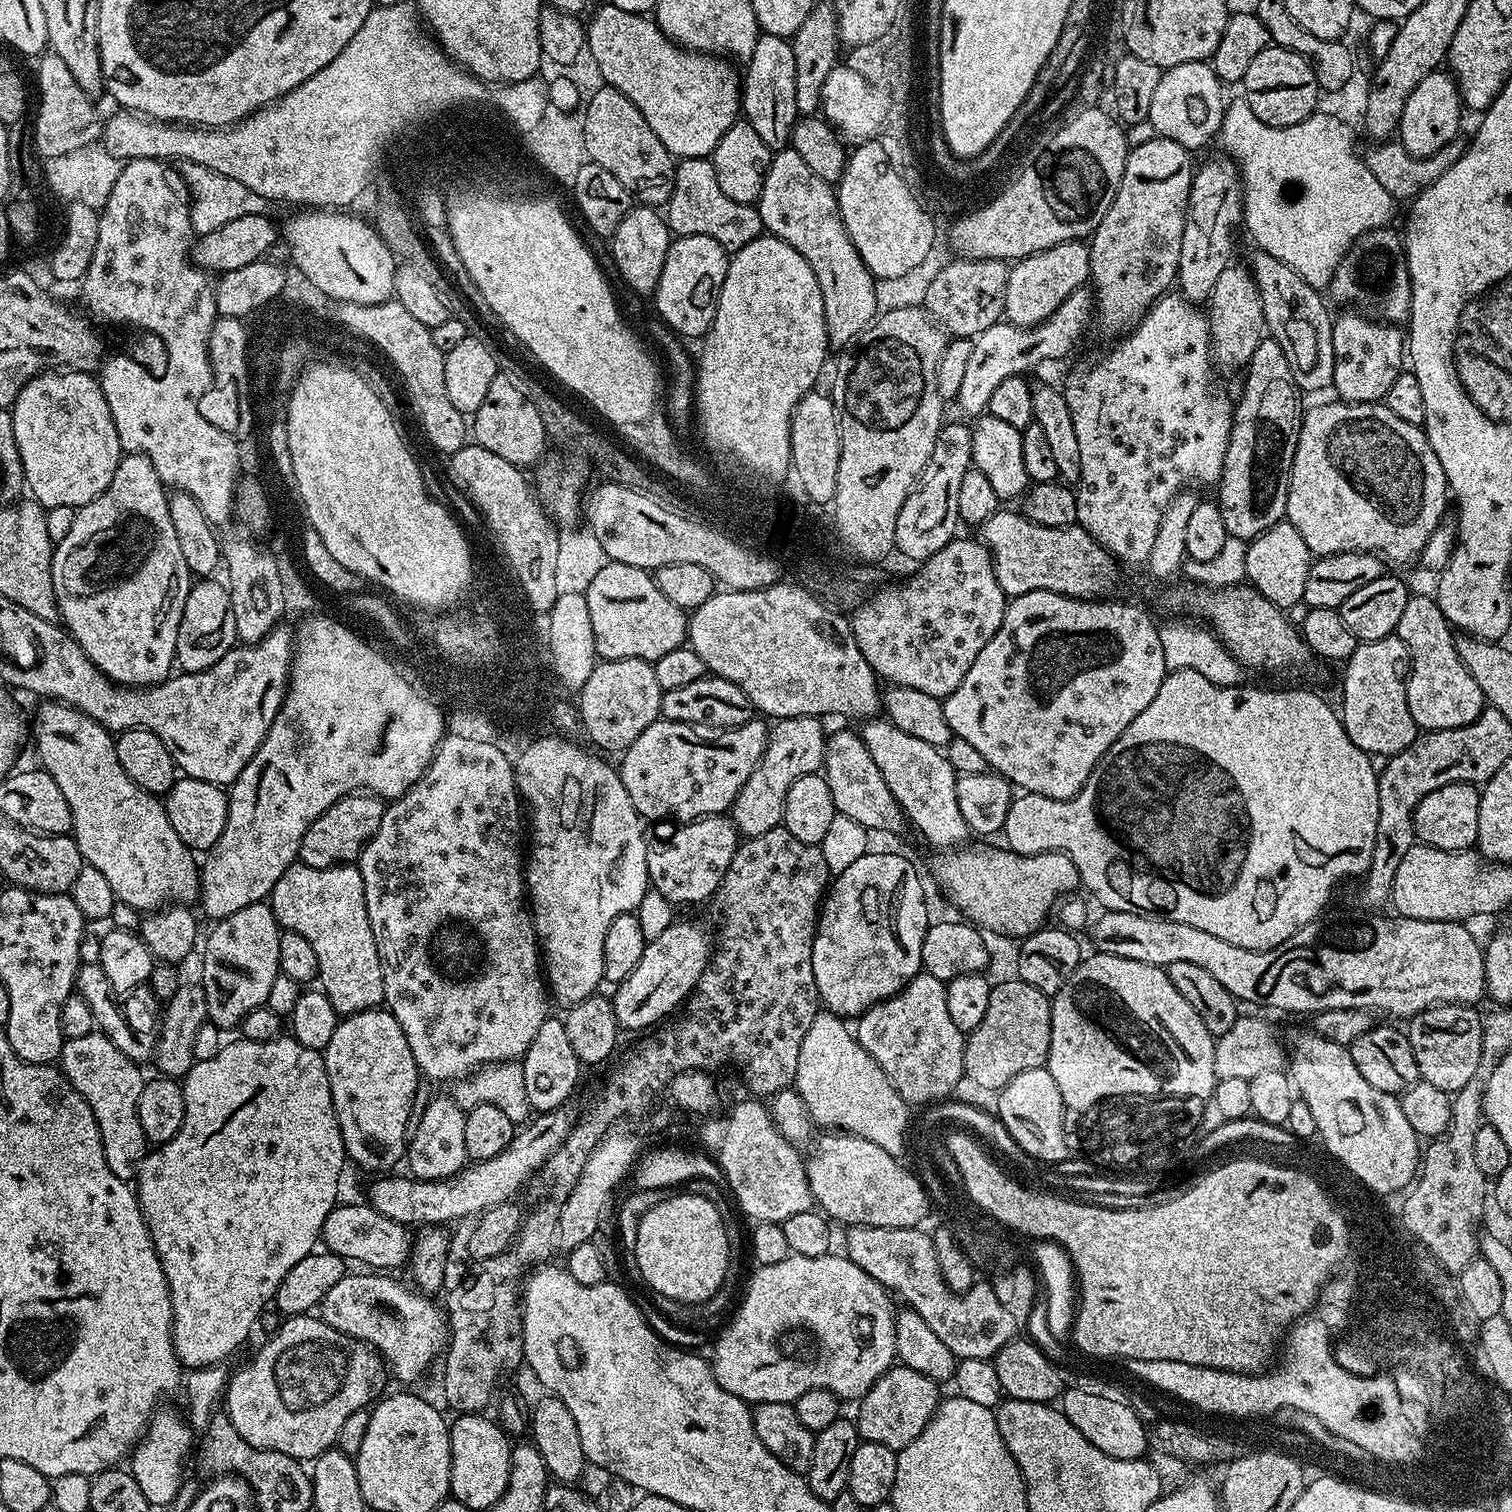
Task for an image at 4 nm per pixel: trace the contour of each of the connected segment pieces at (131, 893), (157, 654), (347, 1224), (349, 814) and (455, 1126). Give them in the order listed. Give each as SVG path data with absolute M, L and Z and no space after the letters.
M44 702L41 704L44 705L36 712L36 752L40 755L38 764L39 767L50 774L50 778L54 778L54 782L58 782L58 790L62 790L62 795L66 797L66 802L70 802L70 810L72 811L71 835L76 841L85 864L94 866L94 870L99 870L106 877L106 882L110 882L110 890L114 890L117 901L128 903L141 914L154 912L173 904L191 905L200 895L202 872L198 867L198 860L195 860L197 857L194 855L193 849L187 848L182 842L182 838L178 838L174 826L170 826L170 818L164 809L163 799L159 795L142 790L142 786L134 783L130 778L130 774L126 774L126 770L122 770L122 762L118 762L118 750L116 749L113 733L102 727L98 722L94 722L94 718L82 714L79 710L72 708L68 704L59 702Z
M130 452L121 455L118 470L114 470L114 478L110 478L110 486L98 494L89 504L75 509L72 525L64 537L59 537L58 543L52 550L52 581L56 595L56 610L63 627L82 646L86 658L106 674L116 684L123 684L126 688L150 688L154 684L163 684L169 676L173 675L176 664L176 647L178 646L178 630L182 626L182 614L186 610L186 598L190 594L194 577L190 566L186 566L186 557L182 554L178 542L178 533L174 530L174 521L170 518L168 505L169 493L166 485L158 478L158 470L154 470L154 462L146 458L142 452Z
M368 1202L362 1204L344 1204L333 1208L326 1218L322 1233L322 1244L327 1251L344 1257L345 1261L357 1260L357 1265L367 1266L372 1270L403 1269L412 1254L413 1233L405 1225L386 1218Z
M371 794L343 796L330 810L326 810L306 830L300 843L299 863L315 868L329 868L335 864L351 864L359 861L360 851L382 823L386 804L380 797Z
M451 1095L436 1096L421 1112L419 1109L418 1119L411 1129L406 1145L407 1171L419 1180L445 1180L455 1176L468 1163L465 1109L459 1108Z

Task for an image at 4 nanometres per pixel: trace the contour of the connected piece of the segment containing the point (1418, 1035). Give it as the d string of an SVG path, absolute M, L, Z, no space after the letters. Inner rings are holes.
M1435 1004L1407 1021L1406 1035L1414 1050L1414 1062L1418 1062L1420 1078L1430 1082L1430 1086L1438 1086L1438 1090L1455 1094L1462 1090L1462 1086L1466 1086L1466 1082L1470 1082L1476 1076L1482 1054L1484 1029L1481 1013L1478 1014L1476 1011L1475 1007L1467 1004Z

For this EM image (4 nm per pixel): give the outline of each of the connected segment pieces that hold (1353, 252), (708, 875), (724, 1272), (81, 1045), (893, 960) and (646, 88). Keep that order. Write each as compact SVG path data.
M1395 227L1375 228L1366 234L1362 234L1352 243L1351 248L1342 258L1342 262L1334 270L1334 278L1328 284L1327 295L1332 295L1331 303L1344 304L1349 309L1355 310L1362 316L1381 321L1386 324L1403 325L1410 314L1410 298L1412 287L1410 286L1410 274L1404 257L1404 242L1399 231Z
M727 815L701 816L699 820L681 823L668 840L654 838L646 846L649 885L673 906L700 904L715 896L726 870L736 853L738 833Z
M680 1190L665 1195L664 1200L643 1214L638 1222L637 1244L630 1252L636 1257L636 1268L640 1271L641 1278L656 1291L654 1293L657 1297L703 1305L723 1286L724 1279L728 1276L730 1251L725 1225L726 1222L715 1208L715 1202L700 1195L698 1191Z
M93 1030L82 1038L65 1039L58 1067L74 1090L86 1098L90 1110L94 1110L106 1166L110 1166L118 1178L131 1181L138 1171L137 1166L150 1151L142 1122L138 1122L138 1094L142 1094L146 1082L146 1076L140 1073L141 1065L126 1058L126 1054L122 1054L122 1050L118 1050L103 1032Z
M869 850L855 859L846 870L834 876L820 905L820 919L816 922L812 965L821 1005L835 1016L858 1018L866 1009L897 996L923 969L922 942L929 923L924 884L906 857L896 852Z
M604 2L600 9L592 16L592 21L589 19L586 24L586 52L596 63L596 68L600 71L600 76L605 85L611 88L616 88L622 94L626 94L626 98L630 98L630 102L634 102L634 106L638 106L638 110L642 114L642 118L646 118L646 122L650 122L650 130L654 130L654 134L658 134L658 138L662 142L662 146L666 146L666 150L671 152L676 158L705 158L711 157L712 152L718 146L718 142L722 138L722 134L726 134L726 130L730 130L730 126L735 124L738 117L741 115L740 107L740 90L742 87L741 77L738 72L735 72L730 65L727 64L727 59L721 58L716 54L705 54L703 52L693 52L687 48L682 48L680 45L673 42L656 24L655 19L649 18L647 15L634 12L627 12L619 9L609 2Z

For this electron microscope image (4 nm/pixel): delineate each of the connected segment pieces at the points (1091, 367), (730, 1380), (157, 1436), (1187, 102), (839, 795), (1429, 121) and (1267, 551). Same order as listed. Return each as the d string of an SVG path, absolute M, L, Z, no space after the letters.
M1165 294L1156 301L1155 304L1149 308L1147 314L1140 320L1140 323L1135 328L1131 329L1127 334L1121 335L1119 339L1115 341L1116 344L1109 352L1101 354L1097 360L1088 360L1085 364L1080 364L1068 377L1065 378L1064 384L1062 383L1062 391L1066 398L1066 406L1070 406L1070 418L1074 418L1074 435L1078 437L1078 451L1080 457L1082 457L1082 474L1080 475L1080 483L1075 489L1076 494L1076 524L1079 527L1086 529L1091 536L1097 542L1099 542L1105 550L1110 553L1118 554L1119 559L1123 561L1125 565L1128 564L1140 564L1143 565L1147 561L1150 554L1150 546L1154 546L1154 537L1158 532L1158 522L1162 522L1162 514L1166 510L1166 506L1170 506L1170 502L1175 498L1178 493L1185 491L1189 486L1196 486L1192 484L1212 484L1215 485L1219 481L1222 470L1224 469L1224 459L1226 458L1226 450L1228 449L1228 443L1230 442L1230 430L1232 429L1232 413L1234 411L1233 397L1228 397L1222 389L1216 385L1216 380L1212 377L1212 368L1214 369L1214 361L1212 358L1212 338L1208 335L1208 317L1203 311L1198 310L1197 305L1193 304L1191 300L1185 300L1183 296L1179 294Z
M789 1254L782 1262L774 1262L774 1266L761 1264L755 1269L757 1272L748 1280L748 1289L744 1292L744 1301L741 1302L736 1317L725 1326L724 1333L716 1340L716 1349L713 1350L712 1356L710 1355L712 1373L718 1386L722 1386L722 1390L730 1390L730 1394L747 1400L752 1406L766 1402L795 1405L796 1400L802 1398L802 1394L815 1388L828 1389L841 1402L848 1402L848 1400L856 1402L868 1393L870 1386L874 1386L878 1378L882 1378L884 1372L893 1367L896 1360L896 1312L894 1307L892 1308L893 1297L887 1288L883 1288L874 1278L870 1278L870 1274L866 1274L866 1270L862 1270L854 1261L849 1260L847 1255L836 1255L802 1258Z
M157 1411L149 1420L143 1436L136 1442L130 1453L130 1471L134 1482L138 1482L142 1494L146 1494L146 1502L153 1509L164 1508L176 1500L180 1487L184 1484L184 1463L192 1452L193 1429L183 1415L176 1412Z
M1200 60L1179 63L1161 73L1153 101L1150 102L1148 120L1161 139L1178 142L1188 151L1196 152L1219 135L1225 110L1222 90L1222 82L1211 63Z
M859 731L836 732L824 741L824 780L830 786L830 798L834 798L837 813L854 819L867 830L876 832L900 832L906 828L906 817L898 806L886 778L878 771L870 750L866 750L864 739Z
M1444 70L1426 74L1426 78L1422 78L1418 86L1414 86L1410 98L1406 98L1402 106L1398 143L1415 156L1434 154L1461 135L1460 112L1462 113L1460 87L1457 86L1455 79Z
M1287 519L1278 521L1270 530L1261 536L1255 536L1247 541L1246 550L1246 580L1251 587L1256 588L1274 606L1282 610L1289 610L1304 599L1306 590L1306 574L1310 574L1313 554L1302 542L1302 534L1294 530L1294 526Z

